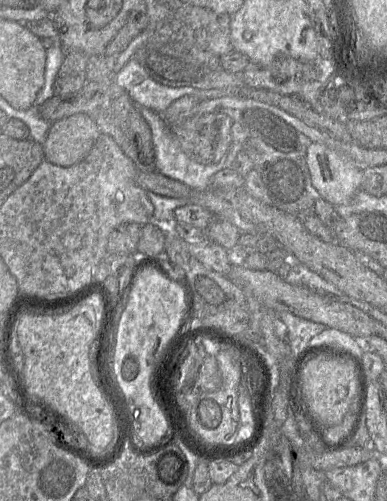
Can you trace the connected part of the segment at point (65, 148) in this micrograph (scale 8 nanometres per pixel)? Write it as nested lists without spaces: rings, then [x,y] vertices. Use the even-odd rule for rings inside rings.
[[[85,113],[54,121],[43,144],[44,159],[61,167],[77,164],[86,157],[100,134],[96,123]]]

